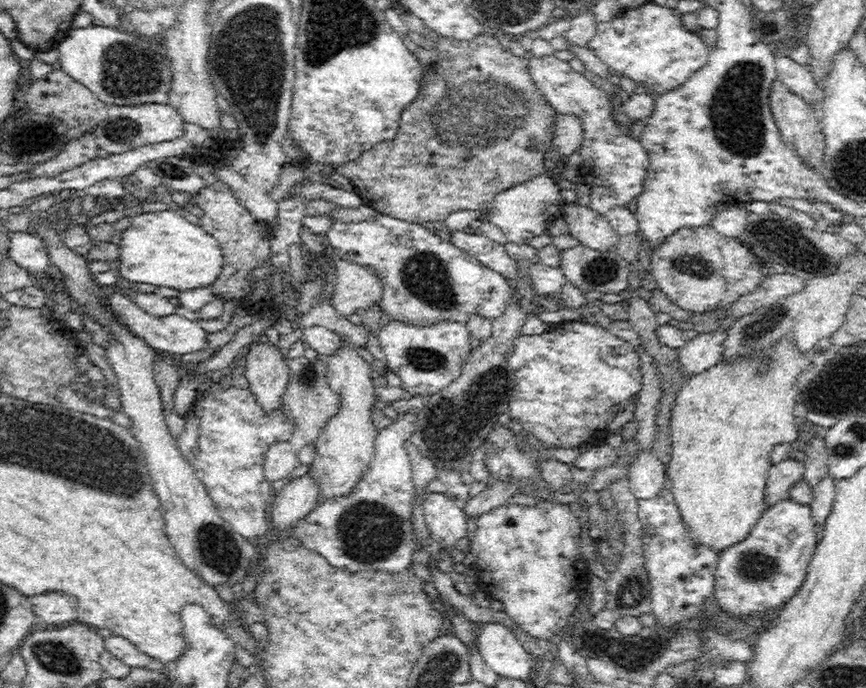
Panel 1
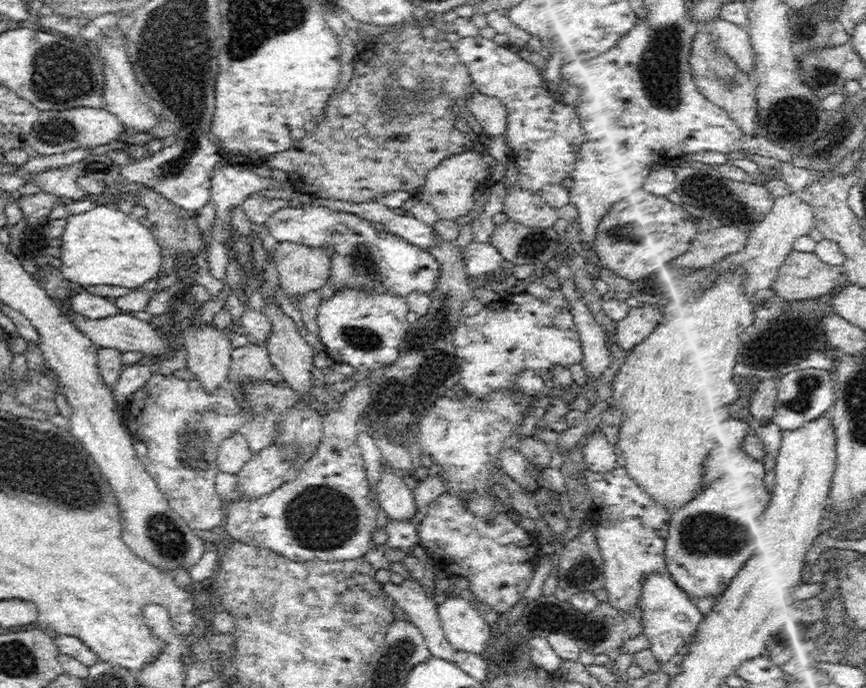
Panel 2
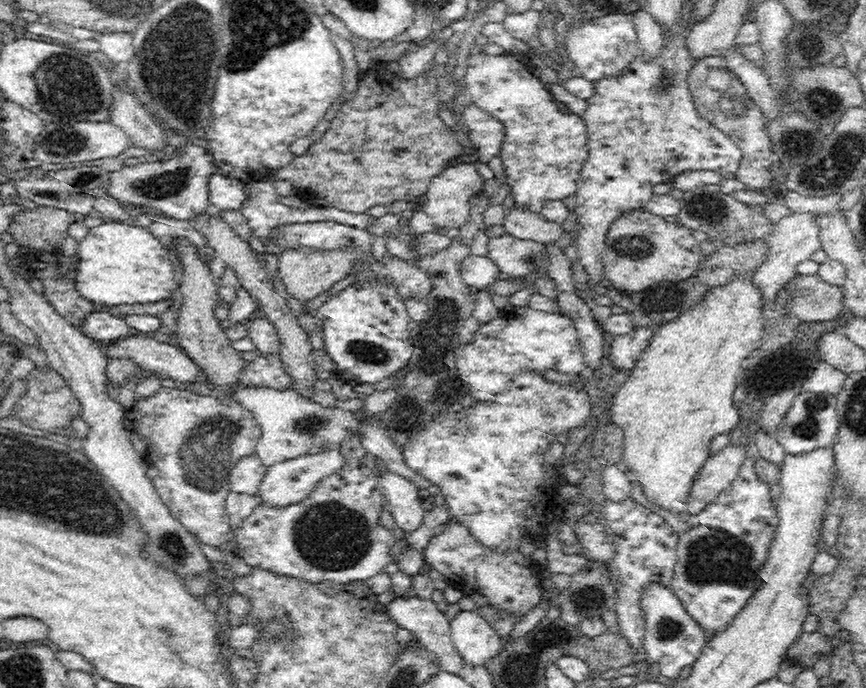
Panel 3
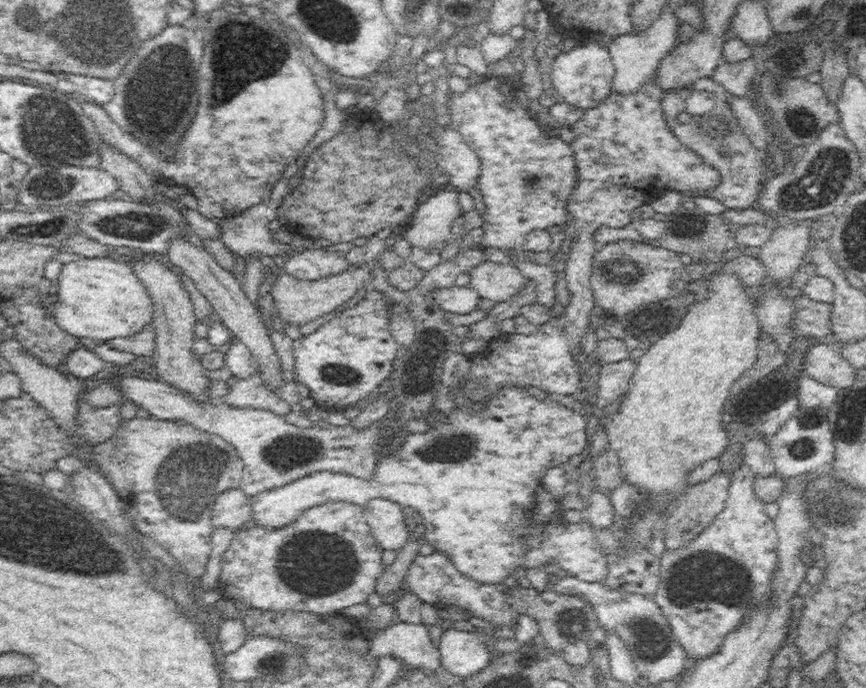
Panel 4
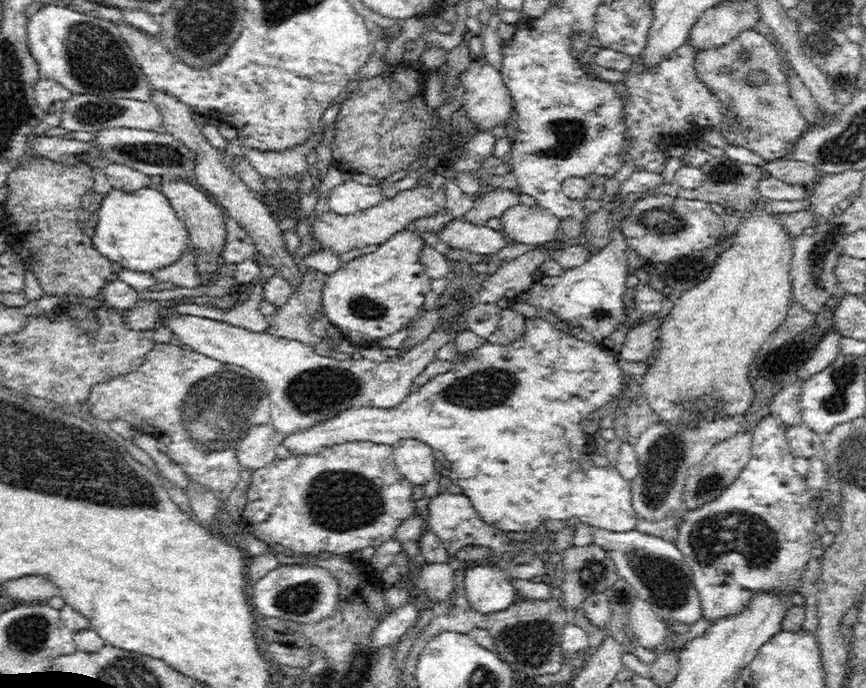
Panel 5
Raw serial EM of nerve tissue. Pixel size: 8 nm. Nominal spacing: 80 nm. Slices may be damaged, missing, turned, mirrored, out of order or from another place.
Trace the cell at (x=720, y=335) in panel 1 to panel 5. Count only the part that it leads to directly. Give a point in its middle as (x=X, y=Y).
(x=639, y=345)

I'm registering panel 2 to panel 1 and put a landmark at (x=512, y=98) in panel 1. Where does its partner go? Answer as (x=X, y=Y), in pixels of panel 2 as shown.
(x=441, y=78)

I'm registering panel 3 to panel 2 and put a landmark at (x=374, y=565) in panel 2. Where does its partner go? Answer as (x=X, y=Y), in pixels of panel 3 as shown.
(x=385, y=584)

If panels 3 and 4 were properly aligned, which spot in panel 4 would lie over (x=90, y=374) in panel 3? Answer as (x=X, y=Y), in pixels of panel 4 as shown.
(x=69, y=410)

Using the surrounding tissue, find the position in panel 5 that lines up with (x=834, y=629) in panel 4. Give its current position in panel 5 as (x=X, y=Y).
(x=857, y=586)

